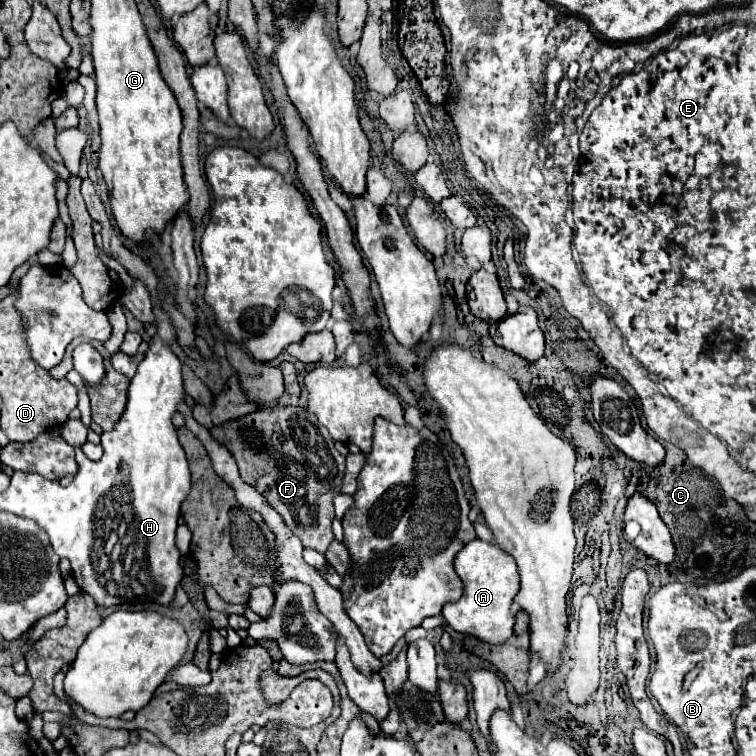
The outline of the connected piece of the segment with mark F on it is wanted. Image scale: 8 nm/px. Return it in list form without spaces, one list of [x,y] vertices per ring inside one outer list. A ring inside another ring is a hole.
[[[277,406],[273,410],[251,412],[223,426],[215,426],[211,428],[211,434],[233,454],[241,478],[247,484],[251,484],[283,516],[283,520],[287,522],[287,526],[291,526],[293,534],[299,536],[303,546],[325,552],[329,542],[333,542],[333,532],[331,532],[331,522],[335,518],[333,498],[339,494],[345,458],[337,452],[327,428],[319,426],[315,414],[297,406],[285,406],[285,408]]]

